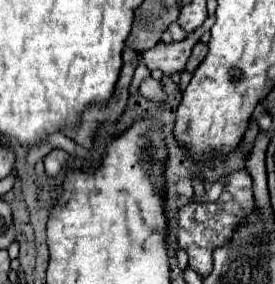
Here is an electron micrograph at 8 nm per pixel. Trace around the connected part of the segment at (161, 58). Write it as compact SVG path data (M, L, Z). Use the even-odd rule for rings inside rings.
M208 16L206 22L194 30L192 34L188 34L186 40L182 42L172 42L172 44L164 44L164 42L158 42L154 48L146 50L142 54L142 62L148 66L148 70L154 70L154 68L160 68L164 74L174 74L174 72L182 72L184 66L186 66L186 60L190 56L190 50L192 46L200 40L200 36L204 32L208 32L214 24L214 16Z

